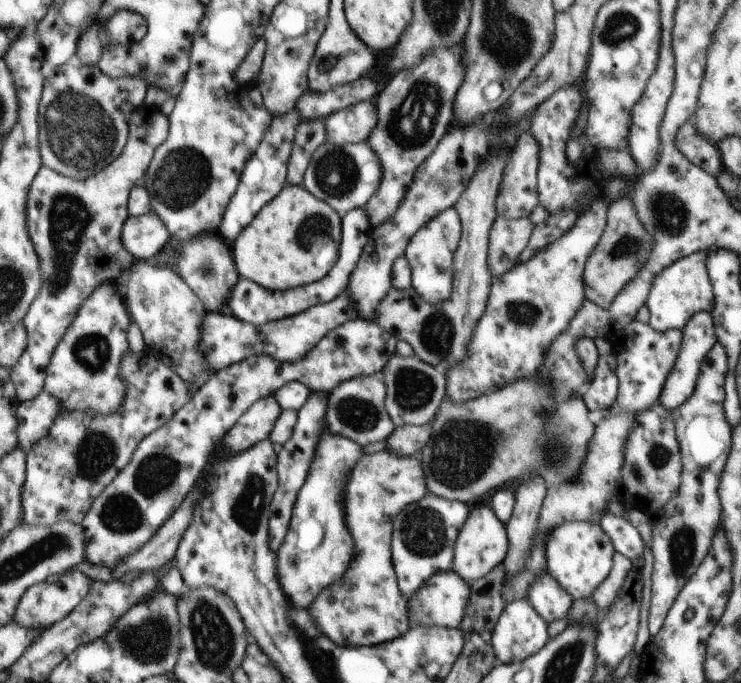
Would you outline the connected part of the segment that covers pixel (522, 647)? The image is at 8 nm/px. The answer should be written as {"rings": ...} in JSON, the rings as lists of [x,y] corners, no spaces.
{"rings":[[[515,600],[505,604],[504,610],[491,632],[491,644],[498,663],[510,664],[538,654],[550,640],[548,623],[534,610],[528,600]]]}

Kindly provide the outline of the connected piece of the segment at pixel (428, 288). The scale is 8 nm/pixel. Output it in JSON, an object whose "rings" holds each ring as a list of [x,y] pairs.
{"rings":[[[454,206],[437,214],[412,236],[405,250],[412,268],[412,289],[428,304],[442,304],[452,294],[453,258],[461,237],[461,220]]]}

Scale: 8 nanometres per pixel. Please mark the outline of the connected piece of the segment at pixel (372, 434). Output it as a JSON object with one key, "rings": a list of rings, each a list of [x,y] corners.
{"rings":[[[381,372],[341,382],[328,393],[327,429],[363,447],[371,442],[386,441],[395,430],[394,422],[385,406],[386,393]]]}

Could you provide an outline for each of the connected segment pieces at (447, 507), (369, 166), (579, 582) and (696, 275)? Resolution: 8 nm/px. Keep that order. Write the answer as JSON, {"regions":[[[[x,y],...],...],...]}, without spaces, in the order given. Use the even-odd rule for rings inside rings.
{"regions":[[[[428,493],[396,515],[393,522],[391,558],[400,592],[408,601],[414,598],[416,590],[420,589],[428,578],[452,568],[454,544],[460,528],[470,514],[469,507],[465,502]]],[[[331,141],[321,144],[312,154],[302,186],[316,198],[328,203],[343,217],[348,211],[363,206],[374,196],[382,180],[380,158],[367,141],[336,145]]],[[[582,521],[564,522],[548,534],[547,571],[573,599],[588,598],[610,574],[614,552],[612,541],[599,524]]],[[[708,251],[692,253],[677,260],[654,278],[645,304],[650,312],[647,323],[654,330],[682,330],[696,312],[711,313],[714,310],[714,290],[707,272],[706,256]]]]}

